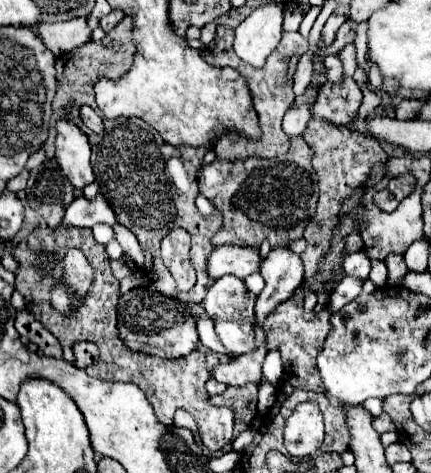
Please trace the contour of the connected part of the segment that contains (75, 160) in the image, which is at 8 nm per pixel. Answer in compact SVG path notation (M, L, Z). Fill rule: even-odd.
M61 120L57 122L57 162L75 190L83 190L85 186L95 182L95 174L91 170L91 148L85 132L81 132L73 122Z

